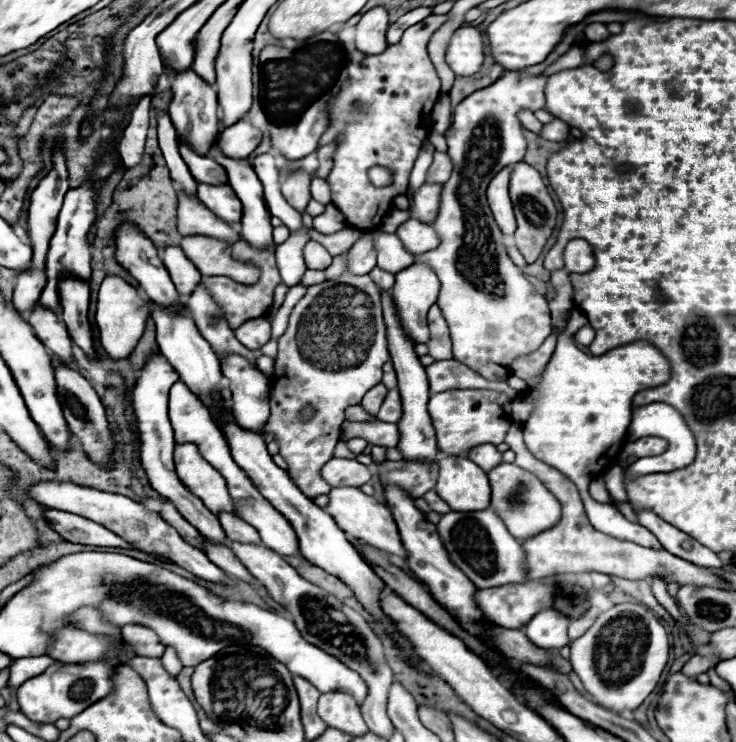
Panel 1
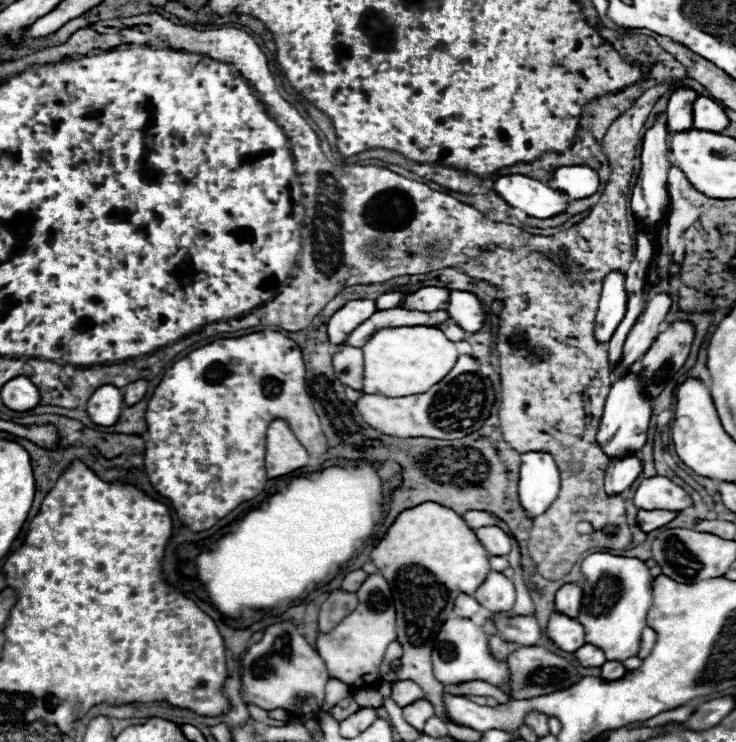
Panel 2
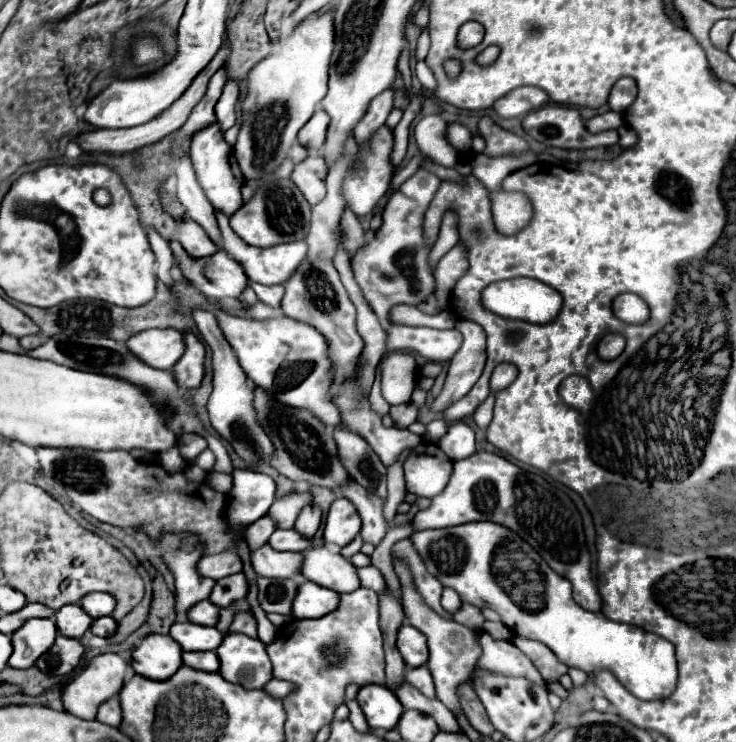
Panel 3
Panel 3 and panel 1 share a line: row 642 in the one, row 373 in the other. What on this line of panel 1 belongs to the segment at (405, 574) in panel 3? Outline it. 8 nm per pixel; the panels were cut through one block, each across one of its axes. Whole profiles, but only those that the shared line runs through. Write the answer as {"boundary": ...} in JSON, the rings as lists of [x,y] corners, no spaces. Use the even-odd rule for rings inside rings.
{"boundary":[[[440,360],[430,366],[426,366],[428,380],[430,380],[430,392],[446,392],[446,390],[464,390],[464,388],[490,388],[490,390],[502,390],[510,392],[510,396],[516,396],[518,392],[512,390],[506,382],[492,382],[482,378],[478,372],[470,370],[466,364],[458,360]]]}

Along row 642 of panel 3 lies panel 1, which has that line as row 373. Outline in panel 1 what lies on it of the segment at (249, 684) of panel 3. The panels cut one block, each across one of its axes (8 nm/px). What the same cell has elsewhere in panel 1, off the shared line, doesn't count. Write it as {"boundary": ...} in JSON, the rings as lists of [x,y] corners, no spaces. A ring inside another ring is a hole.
{"boundary":[[[224,356],[220,358],[220,372],[230,382],[232,390],[232,414],[236,422],[252,432],[262,432],[264,422],[270,416],[268,390],[270,380],[246,358]]]}

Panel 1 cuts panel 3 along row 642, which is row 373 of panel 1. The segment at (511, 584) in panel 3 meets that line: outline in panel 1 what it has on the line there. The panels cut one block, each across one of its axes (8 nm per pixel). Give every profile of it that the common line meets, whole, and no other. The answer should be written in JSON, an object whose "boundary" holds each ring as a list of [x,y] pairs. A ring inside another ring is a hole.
{"boundary":[[[578,309],[572,310],[565,330],[558,336],[554,356],[540,376],[536,410],[522,428],[524,442],[538,460],[560,470],[576,484],[586,516],[596,530],[636,542],[644,548],[664,550],[652,532],[640,524],[628,522],[612,504],[598,504],[592,500],[588,486],[600,474],[602,467],[611,466],[620,446],[624,446],[626,428],[632,420],[630,406],[636,392],[666,384],[666,380],[670,380],[670,364],[666,356],[662,356],[662,352],[646,340],[618,346],[602,356],[588,356],[574,340],[576,331],[587,323],[585,314]]]}

